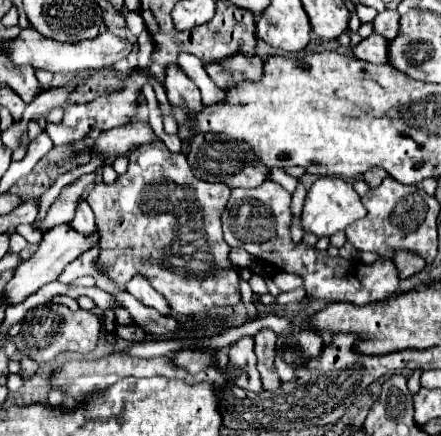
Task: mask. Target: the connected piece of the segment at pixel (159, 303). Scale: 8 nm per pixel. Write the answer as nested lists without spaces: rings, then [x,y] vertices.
[[[134,275],[134,277],[126,283],[126,289],[128,289],[128,293],[132,293],[138,301],[142,301],[144,305],[154,307],[158,313],[162,313],[162,315],[168,315],[168,313],[170,313],[170,307],[166,307],[166,301],[162,299],[162,295],[158,295],[158,291],[154,291],[154,287],[152,287],[150,281],[148,281],[148,277],[144,277],[144,275]]]

